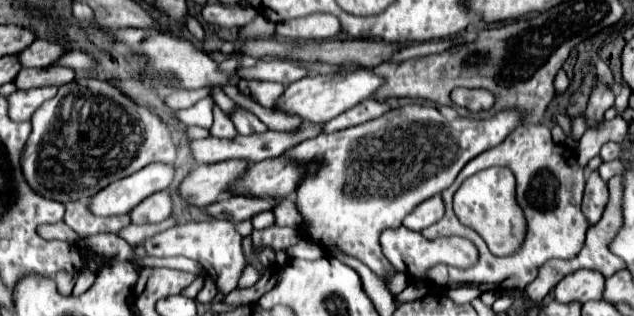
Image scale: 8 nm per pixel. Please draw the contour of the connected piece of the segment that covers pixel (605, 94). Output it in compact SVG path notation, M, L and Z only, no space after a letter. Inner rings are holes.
M597 81L595 87L593 87L593 93L589 97L589 105L585 109L585 117L587 117L589 129L595 129L603 121L603 113L609 107L613 107L613 101L615 101L613 89L607 87L607 85L603 85L601 81Z

